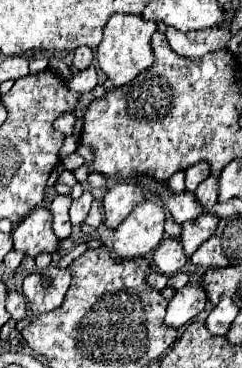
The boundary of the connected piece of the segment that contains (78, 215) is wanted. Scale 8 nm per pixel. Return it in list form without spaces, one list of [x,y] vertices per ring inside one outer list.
[[[85,191],[79,199],[75,199],[71,203],[71,209],[69,209],[69,219],[71,219],[71,225],[81,225],[91,209],[91,203],[93,203],[93,195],[89,191]]]

